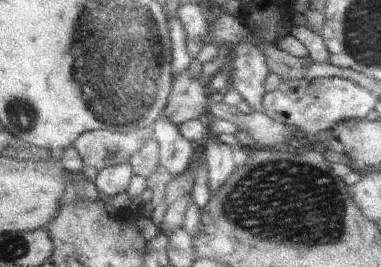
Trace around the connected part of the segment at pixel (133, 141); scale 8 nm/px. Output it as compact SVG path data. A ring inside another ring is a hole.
M152 129L135 132L92 130L84 132L73 147L85 166L101 170L128 162L144 147L151 133Z

